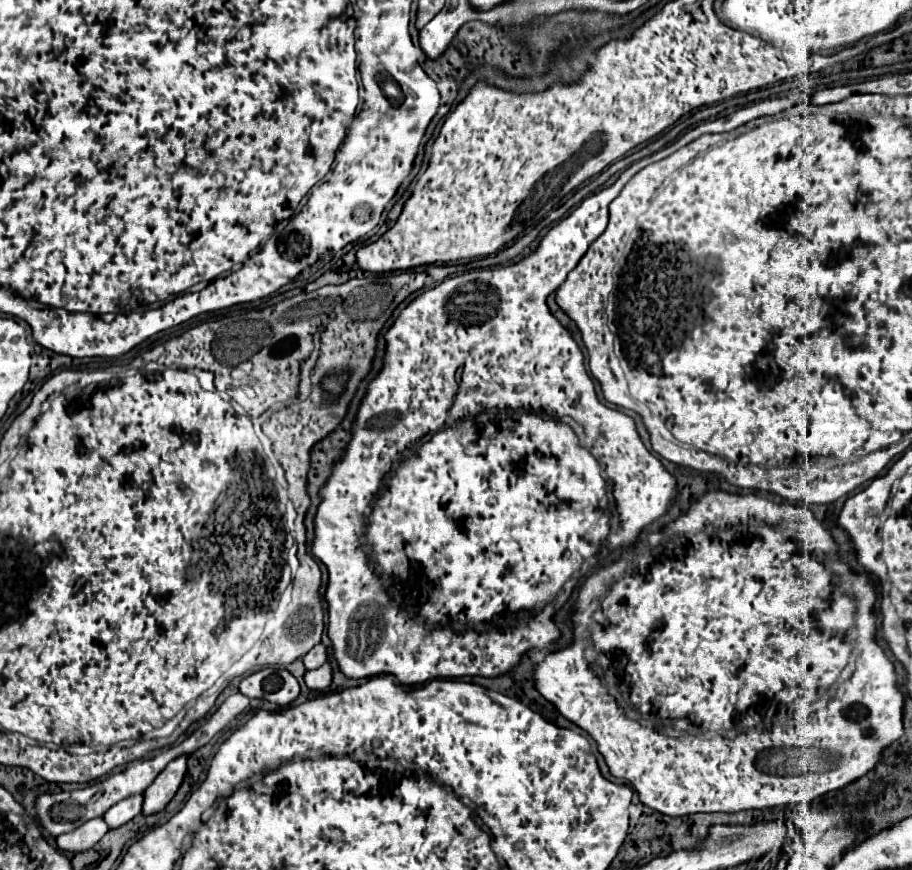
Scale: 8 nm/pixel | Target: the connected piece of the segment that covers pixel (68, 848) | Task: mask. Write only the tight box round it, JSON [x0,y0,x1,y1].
[56,818,108,854]

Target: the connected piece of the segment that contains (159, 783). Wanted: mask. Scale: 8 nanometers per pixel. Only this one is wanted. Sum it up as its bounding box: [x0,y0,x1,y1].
[142,756,186,816]

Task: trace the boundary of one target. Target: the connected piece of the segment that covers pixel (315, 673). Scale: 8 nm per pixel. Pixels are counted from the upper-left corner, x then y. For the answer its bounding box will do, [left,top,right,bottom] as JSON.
[304,664,332,690]

